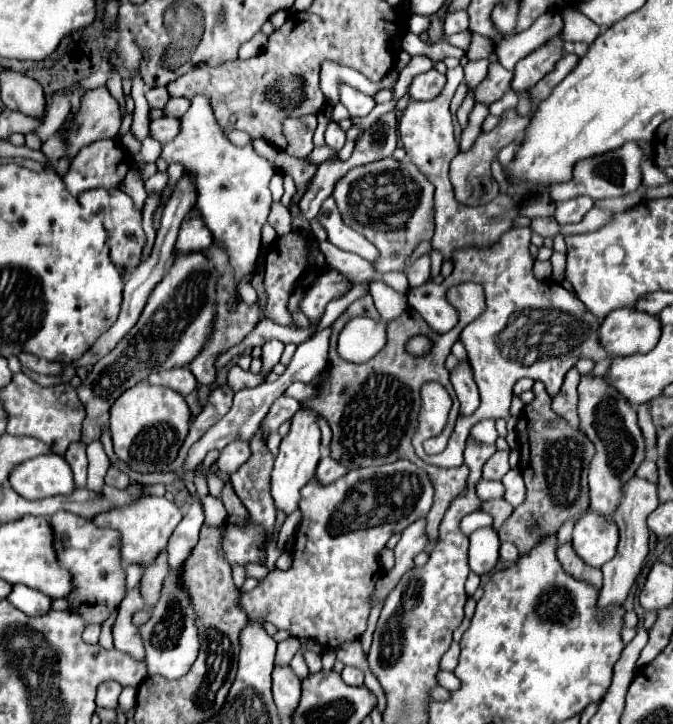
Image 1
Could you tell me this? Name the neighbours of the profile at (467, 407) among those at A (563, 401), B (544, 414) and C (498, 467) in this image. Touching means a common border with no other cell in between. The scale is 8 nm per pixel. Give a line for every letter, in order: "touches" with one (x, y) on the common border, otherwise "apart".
A: apart
B: apart
C: apart

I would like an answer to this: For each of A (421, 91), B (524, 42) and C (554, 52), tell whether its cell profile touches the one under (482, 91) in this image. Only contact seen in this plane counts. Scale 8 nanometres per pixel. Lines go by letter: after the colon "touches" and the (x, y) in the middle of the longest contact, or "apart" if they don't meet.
A: apart
B: touches (503, 66)
C: touches (511, 79)

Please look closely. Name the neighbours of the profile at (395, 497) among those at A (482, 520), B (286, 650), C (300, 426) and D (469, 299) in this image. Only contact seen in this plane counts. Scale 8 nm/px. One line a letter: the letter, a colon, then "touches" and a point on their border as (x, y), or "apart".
A: apart
B: touches (297, 638)
C: touches (301, 491)
D: touches (411, 462)

